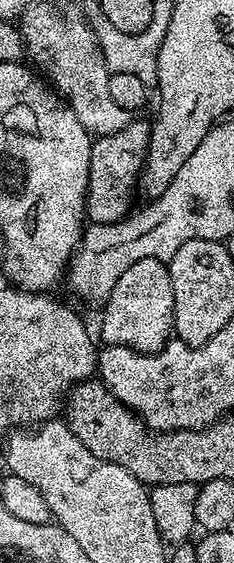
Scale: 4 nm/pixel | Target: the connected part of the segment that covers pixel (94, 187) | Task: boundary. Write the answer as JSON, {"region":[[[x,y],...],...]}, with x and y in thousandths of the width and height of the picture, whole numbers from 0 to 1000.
{"region":[[[556,215],[509,236],[397,247],[389,300],[363,345],[363,387],[380,396],[513,396],[573,366],[568,345],[594,339],[603,298],[637,270],[641,220]]]}

